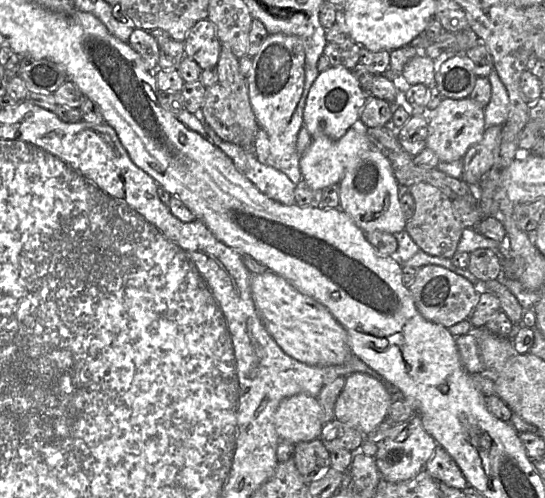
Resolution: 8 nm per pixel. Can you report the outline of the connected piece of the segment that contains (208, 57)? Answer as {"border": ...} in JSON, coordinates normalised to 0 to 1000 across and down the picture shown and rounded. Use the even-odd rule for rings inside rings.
{"border":[[[363,42],[345,64],[336,88],[339,112],[354,118],[371,141],[396,135],[407,86],[387,42]]]}

